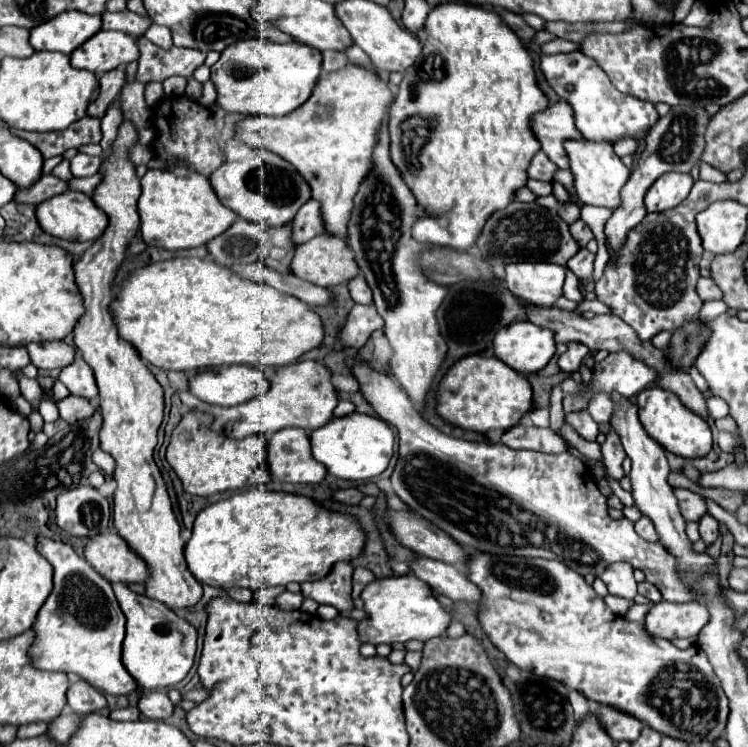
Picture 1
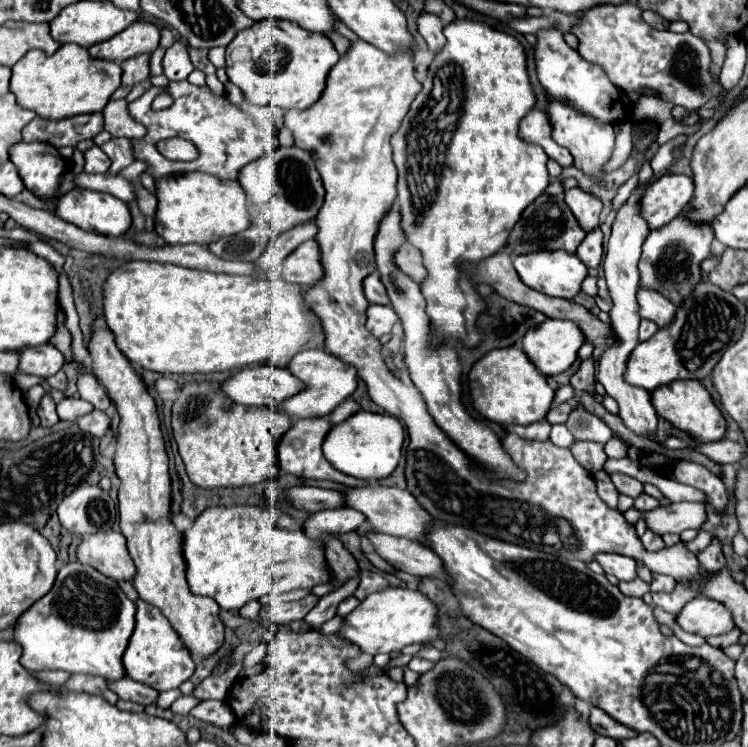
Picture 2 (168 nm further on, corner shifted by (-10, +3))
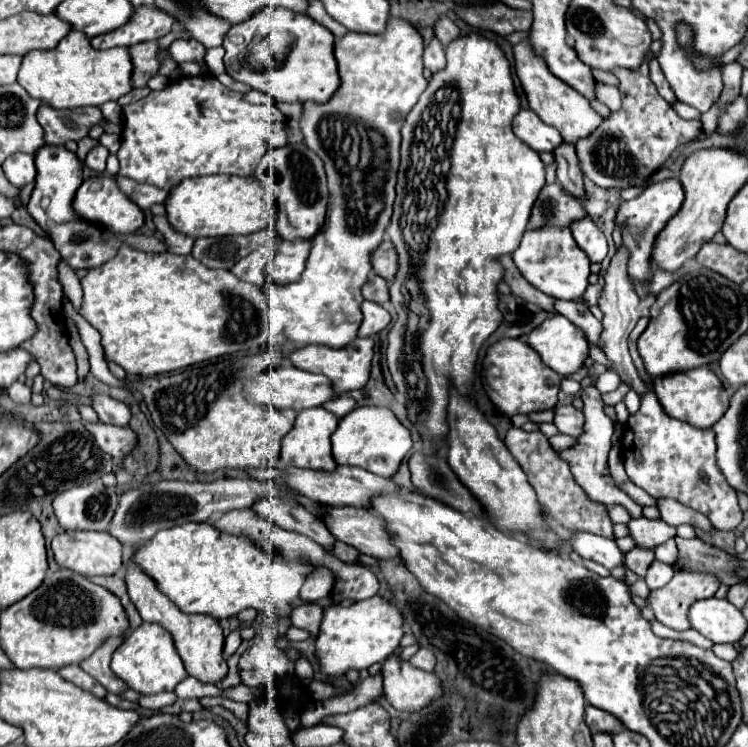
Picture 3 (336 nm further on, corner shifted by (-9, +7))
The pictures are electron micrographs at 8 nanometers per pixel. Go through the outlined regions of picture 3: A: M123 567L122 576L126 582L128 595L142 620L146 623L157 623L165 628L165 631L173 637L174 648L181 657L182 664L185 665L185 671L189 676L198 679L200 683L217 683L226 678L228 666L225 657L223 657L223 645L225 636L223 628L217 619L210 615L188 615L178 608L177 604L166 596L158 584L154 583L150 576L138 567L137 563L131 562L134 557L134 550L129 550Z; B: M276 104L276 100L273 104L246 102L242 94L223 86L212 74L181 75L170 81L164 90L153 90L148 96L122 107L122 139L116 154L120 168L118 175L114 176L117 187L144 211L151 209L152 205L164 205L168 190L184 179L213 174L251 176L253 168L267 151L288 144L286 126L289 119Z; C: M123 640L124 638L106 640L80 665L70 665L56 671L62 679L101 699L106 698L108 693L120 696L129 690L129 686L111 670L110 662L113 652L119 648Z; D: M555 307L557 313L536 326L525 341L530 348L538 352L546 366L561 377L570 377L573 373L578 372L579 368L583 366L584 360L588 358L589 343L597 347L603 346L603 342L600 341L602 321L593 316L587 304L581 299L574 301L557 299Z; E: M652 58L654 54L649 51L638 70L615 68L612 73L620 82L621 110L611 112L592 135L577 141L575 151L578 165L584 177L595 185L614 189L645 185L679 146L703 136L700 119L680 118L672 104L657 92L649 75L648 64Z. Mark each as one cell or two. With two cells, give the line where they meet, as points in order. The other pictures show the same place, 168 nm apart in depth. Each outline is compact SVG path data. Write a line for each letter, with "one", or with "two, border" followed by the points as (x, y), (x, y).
A: one
B: two, border (118, 175), (131, 178), (135, 182), (149, 183), (167, 191)
C: two, border (80, 664), (94, 678), (108, 692)
D: two, border (557, 313), (572, 321), (584, 333), (588, 343)
E: one

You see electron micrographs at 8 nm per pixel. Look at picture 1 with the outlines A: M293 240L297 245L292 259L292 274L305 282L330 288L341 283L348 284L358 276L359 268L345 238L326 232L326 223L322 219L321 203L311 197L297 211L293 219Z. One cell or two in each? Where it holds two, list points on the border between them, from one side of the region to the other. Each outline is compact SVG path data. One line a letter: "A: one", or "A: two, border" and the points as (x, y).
A: two, border (326, 232), (318, 234), (297, 246)

